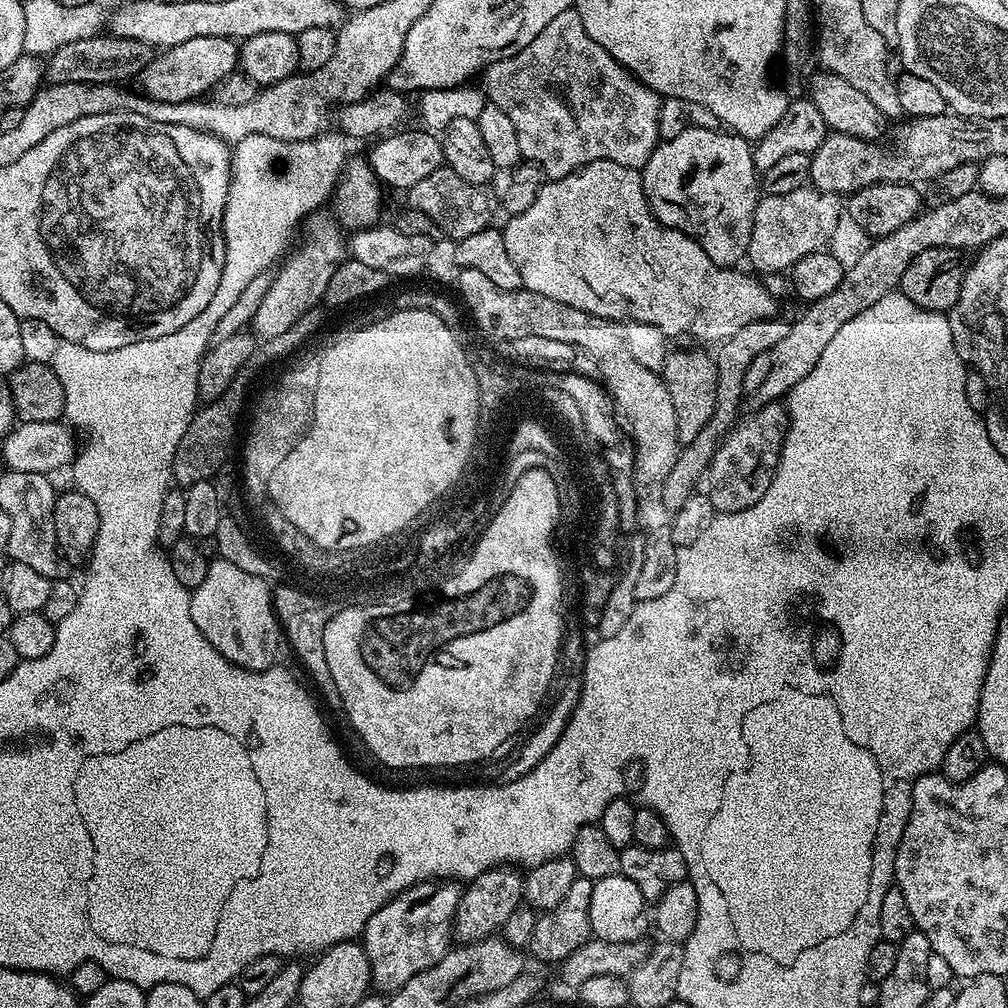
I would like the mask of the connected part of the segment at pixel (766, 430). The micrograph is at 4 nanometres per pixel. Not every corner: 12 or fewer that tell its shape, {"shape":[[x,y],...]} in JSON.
{"shape":[[783,403],[745,415],[706,473],[717,513],[756,507],[788,432]]}

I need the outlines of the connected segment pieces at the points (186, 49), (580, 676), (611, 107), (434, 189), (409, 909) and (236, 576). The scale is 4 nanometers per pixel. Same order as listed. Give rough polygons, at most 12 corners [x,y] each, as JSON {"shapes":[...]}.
{"shapes":[[[190,38],[153,55],[143,95],[209,95],[240,63],[237,41]],[[565,627],[560,689],[548,717],[517,752],[485,756],[471,769],[481,784],[509,784],[546,759],[584,685],[586,643]],[[575,7],[489,64],[487,99],[548,180],[643,169],[662,97]],[[445,166],[407,207],[458,241],[493,223],[492,196]],[[423,880],[381,904],[362,943],[398,991],[450,951],[461,891]],[[209,563],[190,614],[247,672],[277,663],[282,629],[265,577]]]}

